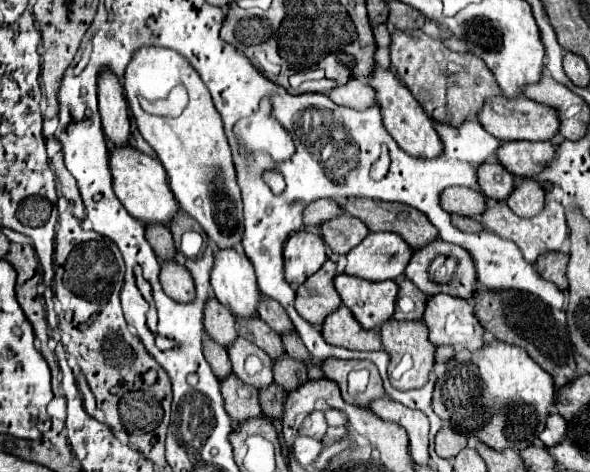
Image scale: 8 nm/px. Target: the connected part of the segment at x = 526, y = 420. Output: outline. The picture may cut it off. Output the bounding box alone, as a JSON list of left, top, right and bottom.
[433,340,555,450]

